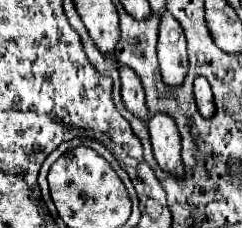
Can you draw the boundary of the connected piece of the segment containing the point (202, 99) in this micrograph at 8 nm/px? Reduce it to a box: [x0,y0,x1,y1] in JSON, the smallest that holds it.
[195,77,215,119]

